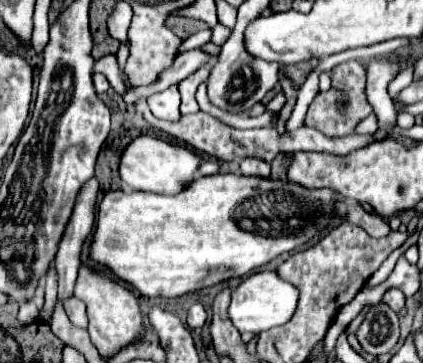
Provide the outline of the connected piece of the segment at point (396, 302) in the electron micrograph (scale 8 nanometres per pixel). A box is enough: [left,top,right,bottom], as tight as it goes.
[382,288,406,312]

